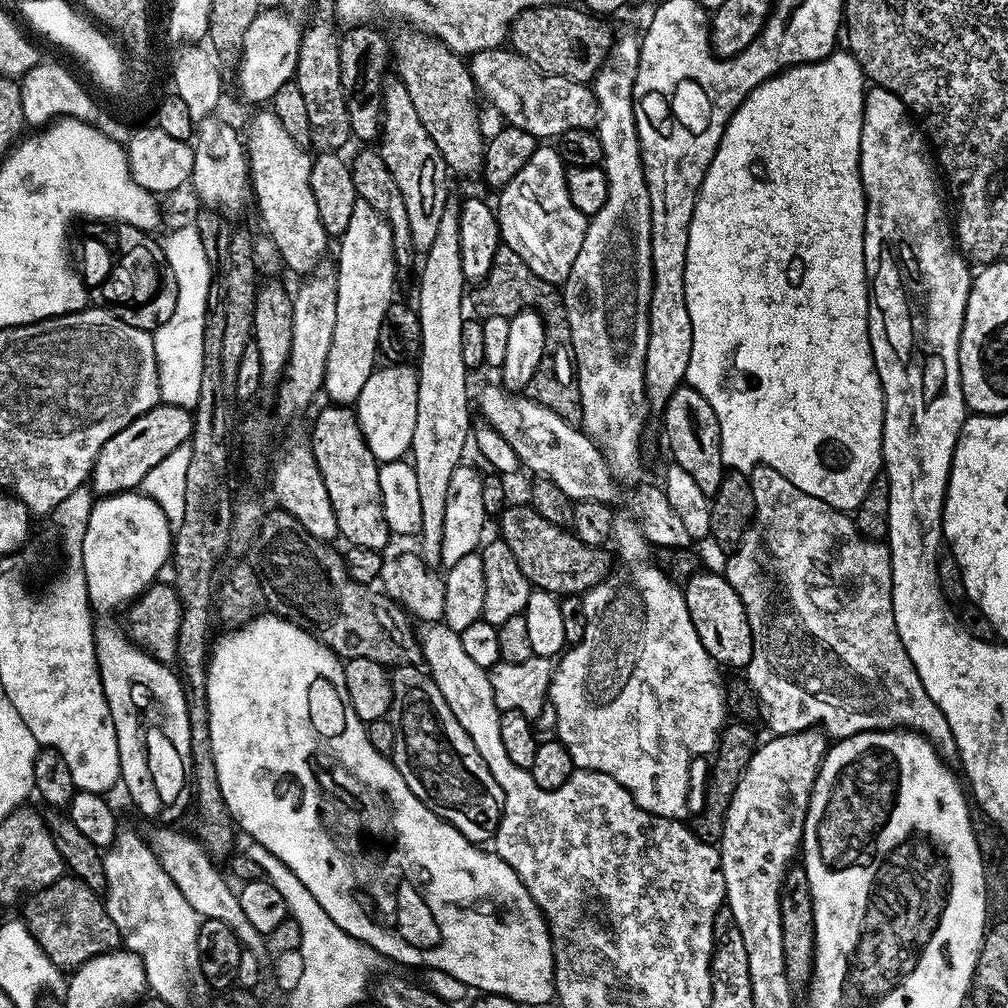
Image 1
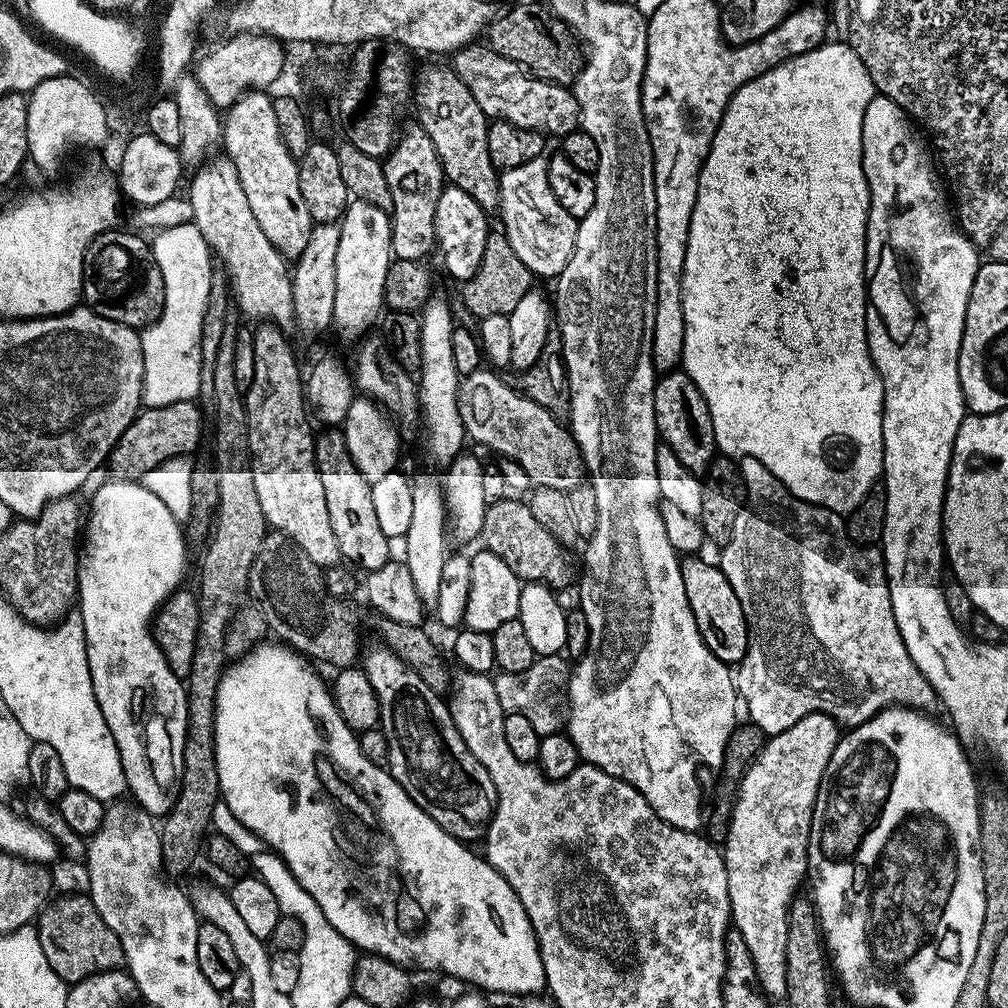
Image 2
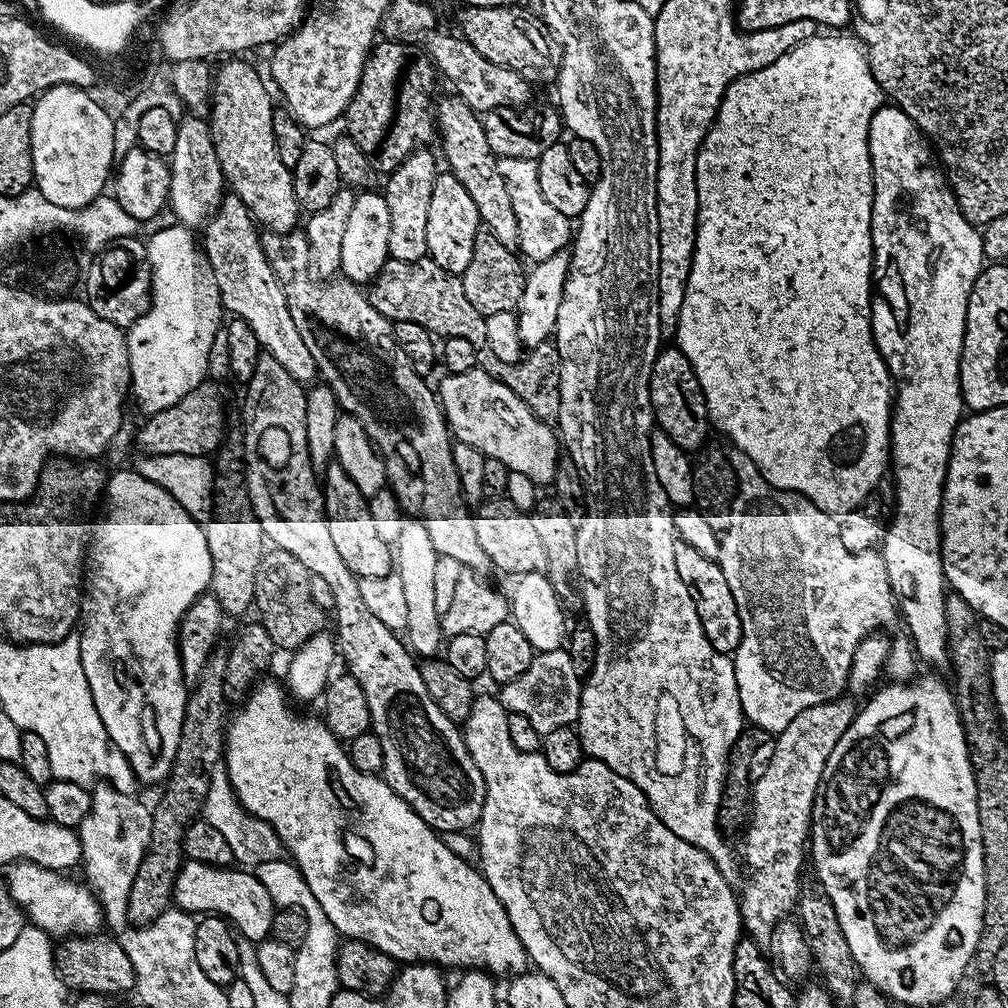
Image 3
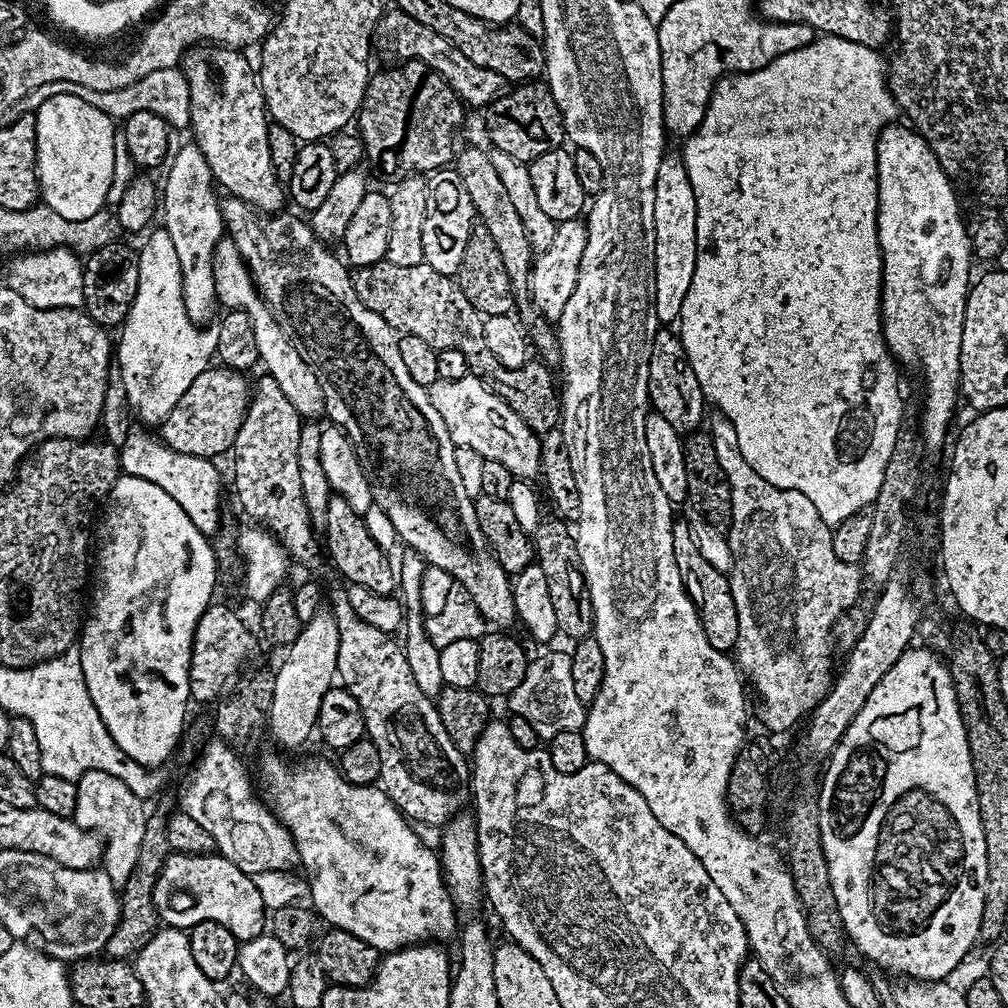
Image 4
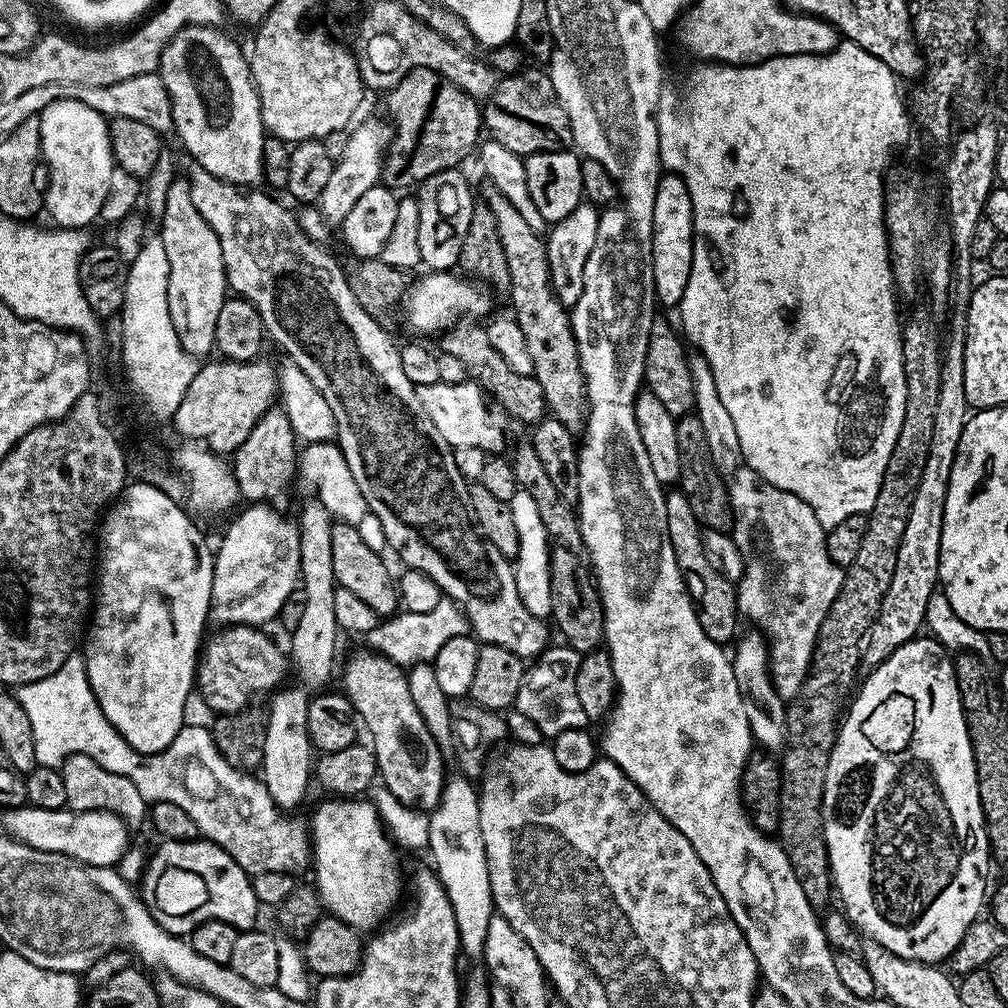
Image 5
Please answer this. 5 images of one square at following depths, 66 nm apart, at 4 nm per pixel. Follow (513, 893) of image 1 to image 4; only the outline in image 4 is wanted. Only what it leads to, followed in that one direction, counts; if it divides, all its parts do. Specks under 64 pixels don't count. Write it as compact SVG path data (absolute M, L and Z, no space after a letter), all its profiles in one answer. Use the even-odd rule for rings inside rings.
M268 756L261 762L260 768L264 771L264 780L268 783L268 796L272 799L270 803L271 811L276 813L277 820L287 828L288 833L294 838L296 849L300 855L300 864L308 872L316 872L310 880L310 901L311 907L318 913L321 921L325 920L325 925L341 928L374 946L382 954L398 952L405 946L415 946L421 942L444 942L448 935L455 933L458 928L456 924L457 909L454 901L446 887L444 874L440 866L440 857L435 851L432 852L416 837L417 829L406 819L403 812L396 807L396 803L385 794L383 787L370 784L351 784L339 770L335 763L328 760L300 760L291 768L288 764L283 764L276 756Z

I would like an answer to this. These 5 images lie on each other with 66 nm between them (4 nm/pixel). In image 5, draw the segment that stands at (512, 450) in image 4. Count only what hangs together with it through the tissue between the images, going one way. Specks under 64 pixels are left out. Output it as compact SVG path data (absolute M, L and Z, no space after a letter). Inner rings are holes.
M465 382L463 384L431 384L418 389L420 409L428 417L428 421L438 430L438 434L448 444L449 448L465 448L474 446L481 448L485 454L500 454L504 448L504 436L498 425L492 421L488 413L489 401L484 389L478 385Z

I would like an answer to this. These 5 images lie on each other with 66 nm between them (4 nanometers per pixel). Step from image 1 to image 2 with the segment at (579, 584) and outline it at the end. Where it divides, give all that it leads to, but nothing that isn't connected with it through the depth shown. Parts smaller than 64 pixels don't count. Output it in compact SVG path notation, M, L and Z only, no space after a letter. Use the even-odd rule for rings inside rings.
M505 498L488 505L483 540L483 547L498 554L498 558L502 558L502 562L506 562L506 566L510 566L522 582L547 584L553 590L561 590L572 580L572 560L564 553L567 551L554 538L554 534L550 534L550 530L546 530L534 514L530 514L523 499Z

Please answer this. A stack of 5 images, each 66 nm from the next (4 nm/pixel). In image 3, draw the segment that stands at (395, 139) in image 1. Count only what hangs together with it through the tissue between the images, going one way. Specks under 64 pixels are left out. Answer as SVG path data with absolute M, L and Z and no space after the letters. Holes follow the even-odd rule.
M417 150L387 177L388 185L382 188L386 206L390 210L390 242L388 254L391 259L414 263L428 256L426 246L426 218L430 214L430 194L438 175L436 160L428 150Z

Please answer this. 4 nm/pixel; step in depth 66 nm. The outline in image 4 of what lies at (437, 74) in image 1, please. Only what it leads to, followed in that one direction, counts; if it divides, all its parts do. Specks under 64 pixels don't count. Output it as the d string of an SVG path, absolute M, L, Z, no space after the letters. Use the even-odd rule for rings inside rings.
M480 148L459 149L454 160L454 170L460 176L466 194L470 194L470 202L476 211L476 220L490 230L494 237L494 246L498 246L498 254L502 254L502 266L506 266L506 274L510 274L512 291L517 294L527 293L528 276L532 273L534 249L526 234L526 226L522 226L522 218L518 218L518 209L510 202L510 194L506 194L506 185L498 178L498 170L494 170L491 155Z

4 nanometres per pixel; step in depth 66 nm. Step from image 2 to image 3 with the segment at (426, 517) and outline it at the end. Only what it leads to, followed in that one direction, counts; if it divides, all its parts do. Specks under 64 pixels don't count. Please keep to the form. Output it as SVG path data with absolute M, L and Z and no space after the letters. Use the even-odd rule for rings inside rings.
M405 519L402 534L398 534L394 545L394 572L402 578L406 602L406 643L420 658L435 657L442 648L441 613L437 612L434 606L434 566L437 559L434 542L430 542L426 526L415 519Z

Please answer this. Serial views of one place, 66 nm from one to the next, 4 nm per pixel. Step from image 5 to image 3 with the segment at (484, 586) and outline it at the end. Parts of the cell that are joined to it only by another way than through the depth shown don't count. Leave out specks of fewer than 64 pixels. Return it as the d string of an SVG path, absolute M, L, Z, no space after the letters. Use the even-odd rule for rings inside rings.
M303 231L265 235L262 251L273 276L284 289L290 318L294 318L294 326L298 326L298 334L302 334L302 342L306 342L310 358L314 358L319 379L334 394L337 405L364 427L369 441L375 444L376 451L384 461L387 487L400 504L401 512L405 517L422 521L426 534L430 534L430 542L434 542L437 557L454 558L454 562L468 570L487 569L488 559L478 543L478 534L474 534L473 513L468 512L469 505L460 488L458 470L452 457L453 441L437 393L428 389L429 381L419 376L414 366L410 366L410 358L402 354L392 321L380 314L367 295L352 281L336 278L331 282L321 282L314 278L308 262L308 240Z

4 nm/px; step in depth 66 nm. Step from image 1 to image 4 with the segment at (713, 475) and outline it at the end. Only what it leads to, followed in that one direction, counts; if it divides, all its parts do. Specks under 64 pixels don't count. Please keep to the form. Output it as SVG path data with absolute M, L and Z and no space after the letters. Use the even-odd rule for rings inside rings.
M660 330L652 343L652 353L648 363L648 403L674 430L681 434L691 434L701 427L704 420L706 401L704 391L688 361L686 350L679 335L672 330Z

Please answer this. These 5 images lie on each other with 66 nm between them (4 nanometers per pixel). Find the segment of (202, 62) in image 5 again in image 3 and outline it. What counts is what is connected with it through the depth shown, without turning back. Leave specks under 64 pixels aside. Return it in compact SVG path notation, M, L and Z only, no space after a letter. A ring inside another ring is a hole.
M225 59L220 77L217 80L215 77L214 95L210 100L212 144L227 187L248 207L252 219L257 225L264 227L265 224L269 233L283 234L301 223L302 209L296 201L291 171L282 166L274 146L272 96L264 89L263 78L244 60L247 59Z

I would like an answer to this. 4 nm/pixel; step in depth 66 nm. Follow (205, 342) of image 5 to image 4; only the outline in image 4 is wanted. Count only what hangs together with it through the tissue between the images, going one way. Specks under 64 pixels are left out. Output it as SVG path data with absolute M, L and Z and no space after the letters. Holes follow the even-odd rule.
M195 142L182 145L177 152L175 149L167 168L168 177L164 180L164 188L162 184L162 228L168 232L178 256L186 314L195 322L208 322L211 321L208 319L212 316L212 307L218 304L212 256L226 232L222 206L218 200L216 202L217 189L214 187L210 166Z

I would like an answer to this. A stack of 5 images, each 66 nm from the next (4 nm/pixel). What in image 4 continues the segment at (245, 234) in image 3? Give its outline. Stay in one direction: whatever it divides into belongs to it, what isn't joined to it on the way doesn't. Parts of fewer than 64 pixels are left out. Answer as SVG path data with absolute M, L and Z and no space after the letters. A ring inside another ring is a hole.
M231 238L221 239L216 245L216 252L212 256L212 269L214 270L214 282L216 283L216 299L228 310L245 312L254 326L254 342L258 342L258 354L260 364L267 375L278 382L278 390L290 398L290 403L294 405L294 410L302 418L320 418L325 415L324 395L322 386L318 386L318 378L314 370L302 358L300 349L292 342L288 336L277 326L276 319L272 317L272 312L264 303L257 285L254 283L252 273L249 272L247 264L240 259L240 253L236 251L236 244Z

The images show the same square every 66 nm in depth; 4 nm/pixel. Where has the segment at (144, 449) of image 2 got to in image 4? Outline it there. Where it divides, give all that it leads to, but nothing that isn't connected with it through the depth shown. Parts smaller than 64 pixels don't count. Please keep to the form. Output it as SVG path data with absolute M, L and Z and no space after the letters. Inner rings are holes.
M209 366L158 425L158 436L166 447L183 456L217 458L231 449L248 412L250 384L241 373L223 366Z

